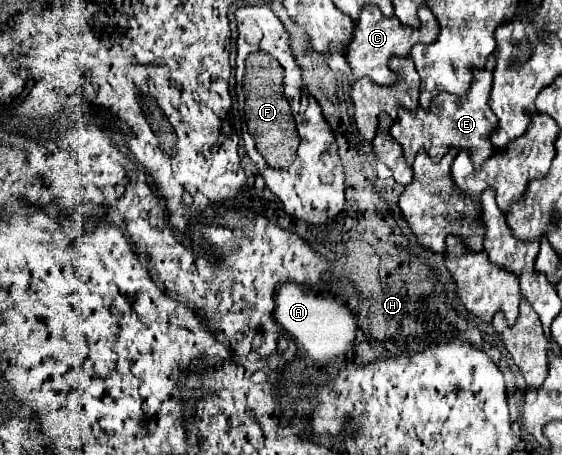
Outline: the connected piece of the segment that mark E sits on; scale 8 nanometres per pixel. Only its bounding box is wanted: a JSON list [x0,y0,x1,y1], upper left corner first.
[390,56,496,168]

